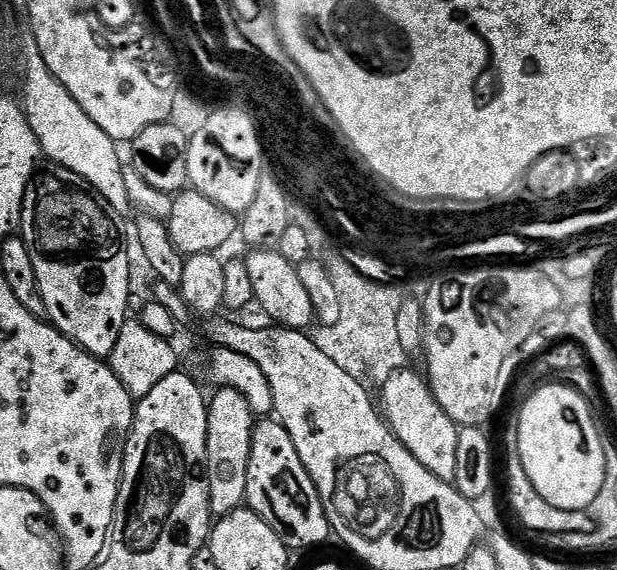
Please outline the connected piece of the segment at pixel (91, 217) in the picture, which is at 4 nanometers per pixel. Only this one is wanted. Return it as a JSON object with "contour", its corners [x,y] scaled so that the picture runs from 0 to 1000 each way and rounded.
{"contour":[[[99,291],[78,296],[84,298],[66,296],[45,325],[29,411],[37,418],[42,435],[49,435],[49,456],[62,484],[68,526],[75,533],[76,563],[143,621],[175,632],[196,588],[201,565],[211,558],[211,463],[206,461],[198,396],[190,377],[175,367],[160,340],[125,305]]]}

